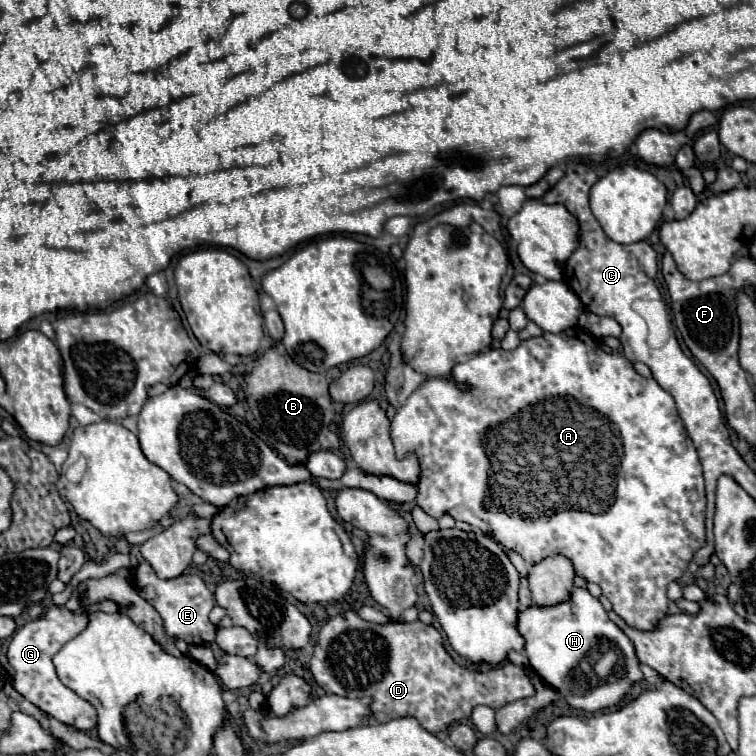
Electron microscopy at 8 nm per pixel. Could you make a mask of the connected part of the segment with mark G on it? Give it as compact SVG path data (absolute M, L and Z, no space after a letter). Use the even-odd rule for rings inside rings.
M53 606L41 618L31 620L23 628L19 628L13 634L11 644L7 648L7 662L13 668L13 688L45 714L57 718L63 724L75 726L77 730L83 732L93 730L97 726L97 710L87 700L79 698L73 690L61 684L61 680L55 674L51 658L67 640L77 636L85 626L87 626L87 614L75 616L65 608Z

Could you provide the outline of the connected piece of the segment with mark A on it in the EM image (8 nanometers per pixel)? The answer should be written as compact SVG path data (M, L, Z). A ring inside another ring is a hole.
M569 328L561 334L545 332L543 336L523 340L511 352L501 350L501 348L491 348L481 354L475 354L467 362L461 362L453 368L453 378L457 382L471 384L469 392L461 392L451 380L443 380L443 378L425 380L409 396L407 404L395 414L395 418L391 422L389 436L393 440L399 460L405 458L407 454L415 454L421 464L421 480L417 484L417 498L415 498L415 502L421 510L425 510L433 518L441 518L447 510L451 510L455 506L465 506L465 508L473 510L473 514L481 522L487 524L487 534L493 540L497 540L501 546L505 546L513 552L521 554L523 560L529 564L537 564L545 556L557 556L557 554L569 558L573 562L575 574L585 578L587 582L595 582L601 588L603 596L607 596L611 600L615 612L631 628L649 632L649 630L657 628L659 622L667 616L667 604L669 604L667 584L677 582L687 572L687 566L693 560L693 554L701 546L705 546L705 486L703 486L701 462L697 458L695 446L693 446L691 438L687 436L687 430L685 430L681 418L677 416L673 396L669 396L669 392L665 392L653 378L639 376L625 356L607 354L601 350L601 346L589 334L585 334L585 340L581 336L583 336L581 328Z

